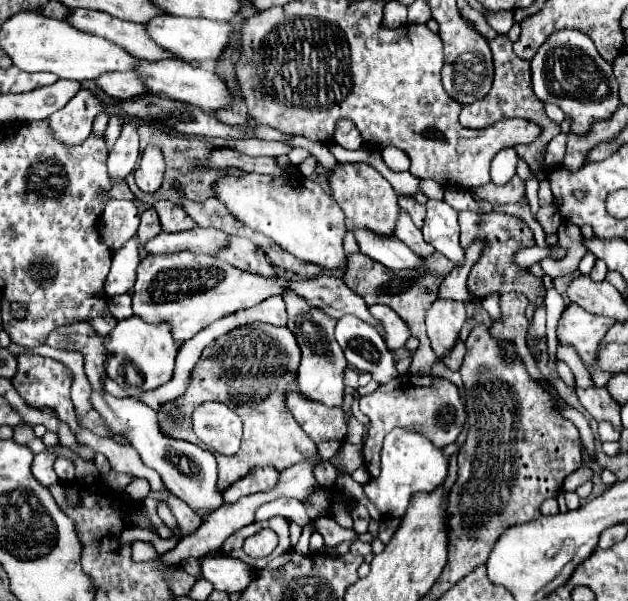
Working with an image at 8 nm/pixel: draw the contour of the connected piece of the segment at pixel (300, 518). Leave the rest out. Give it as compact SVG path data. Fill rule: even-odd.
M284 497L260 506L256 511L255 520L267 520L276 515L292 518L301 527L311 523L302 502Z

